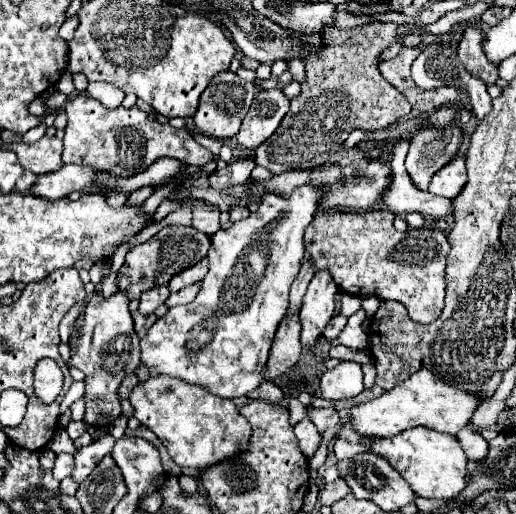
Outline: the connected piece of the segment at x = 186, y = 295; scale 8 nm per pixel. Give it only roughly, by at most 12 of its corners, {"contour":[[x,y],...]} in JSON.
{"contour":[[200,284],[172,292],[166,306],[190,304],[196,298]]}

